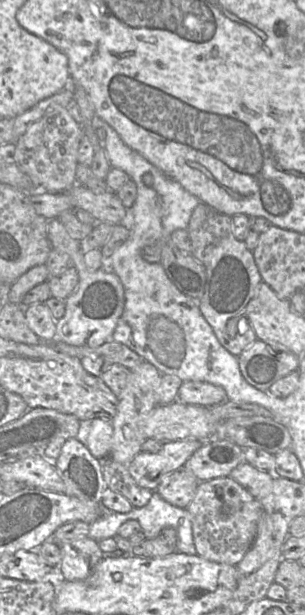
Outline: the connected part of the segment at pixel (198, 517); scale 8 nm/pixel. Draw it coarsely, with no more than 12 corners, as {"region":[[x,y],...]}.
{"region":[[230,476],[186,507],[198,556],[236,566],[264,510]]}

